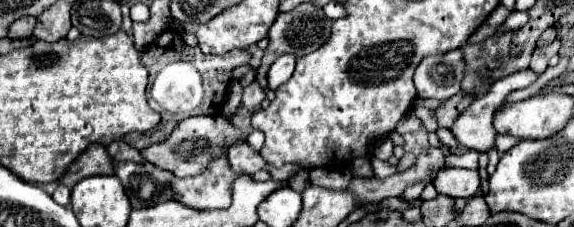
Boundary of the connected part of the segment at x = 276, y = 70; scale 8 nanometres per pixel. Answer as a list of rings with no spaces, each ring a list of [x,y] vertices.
[[[293,54],[279,56],[279,60],[275,60],[273,66],[267,72],[267,84],[269,84],[269,88],[273,90],[273,88],[281,86],[283,82],[287,82],[293,76],[293,70],[295,70],[295,56]]]

